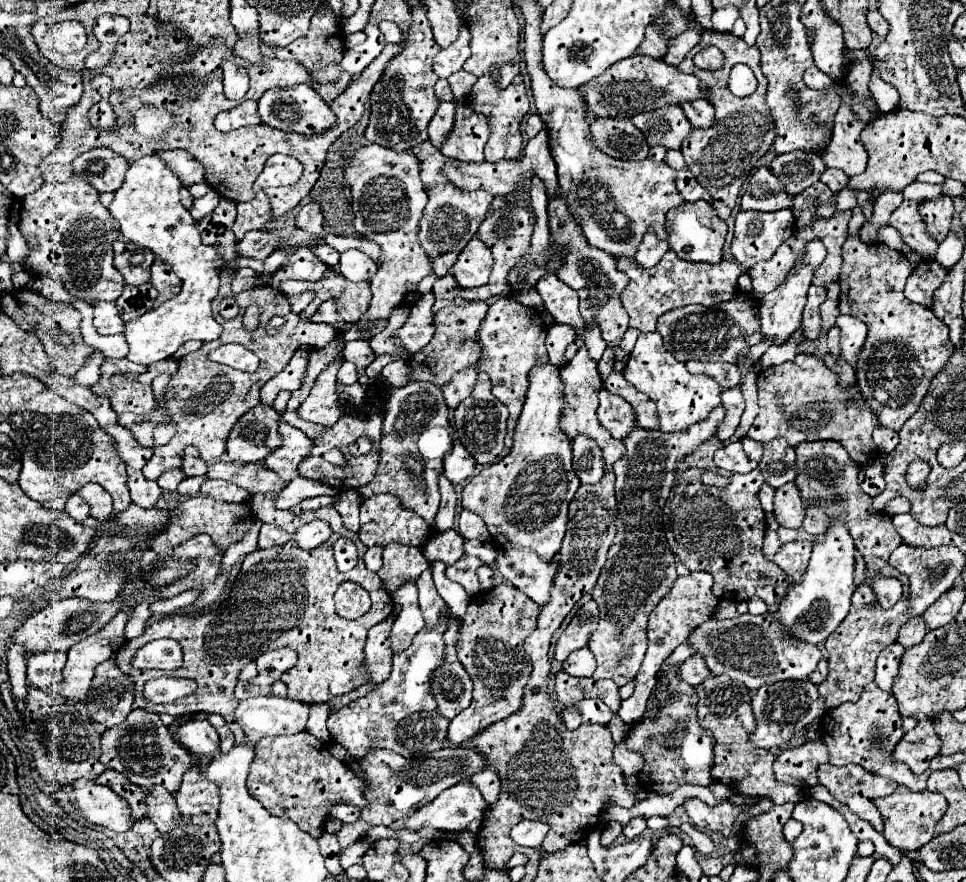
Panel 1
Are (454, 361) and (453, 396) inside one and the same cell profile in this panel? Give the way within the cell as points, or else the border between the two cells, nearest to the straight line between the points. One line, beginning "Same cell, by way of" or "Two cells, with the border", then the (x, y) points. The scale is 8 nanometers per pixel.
Two cells, with the border (441, 387), (447, 384), (459, 370), (480, 361)

